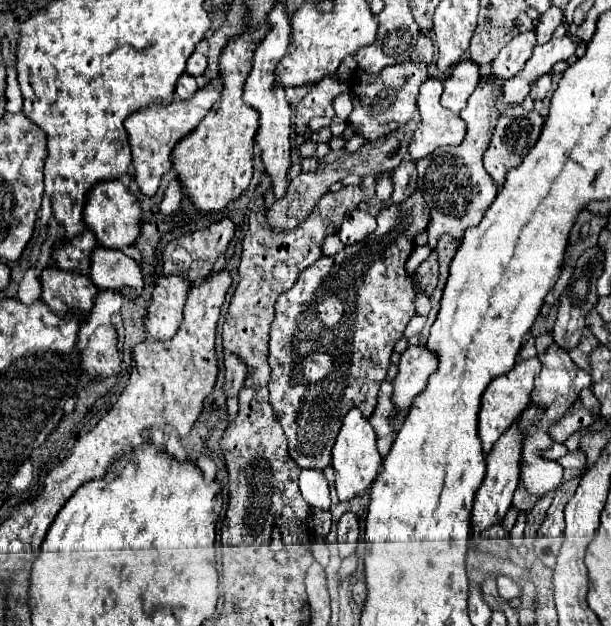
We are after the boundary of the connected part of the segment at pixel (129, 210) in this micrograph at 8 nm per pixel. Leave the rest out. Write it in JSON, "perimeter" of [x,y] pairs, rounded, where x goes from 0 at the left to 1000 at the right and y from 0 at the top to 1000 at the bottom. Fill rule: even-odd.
{"perimeter":[[[167,291],[167,297],[154,297],[147,307],[147,323],[141,323],[141,361],[154,371],[160,380],[160,390],[170,396],[200,396],[219,390],[219,383],[229,374],[229,329],[219,310],[209,307],[209,300],[193,291]]]}

